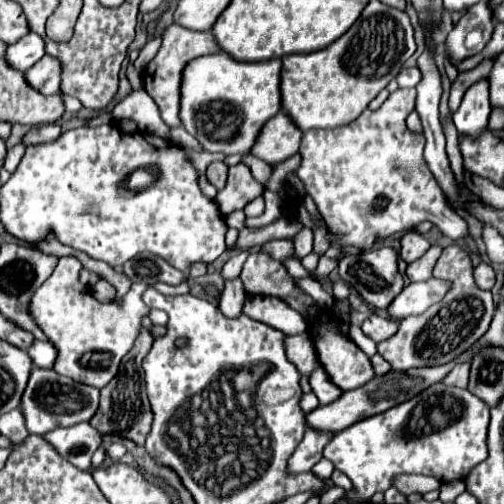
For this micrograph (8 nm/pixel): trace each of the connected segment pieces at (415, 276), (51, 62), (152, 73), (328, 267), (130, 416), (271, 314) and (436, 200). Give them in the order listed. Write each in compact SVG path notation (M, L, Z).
M430 246L430 250L418 258L414 264L408 264L406 268L406 276L410 278L410 282L420 282L420 280L428 280L432 276L432 266L436 264L438 256L440 256L442 248L440 246Z
M44 56L32 68L24 72L24 78L40 94L58 94L60 92L60 62L56 58Z
M178 24L166 26L162 30L160 38L162 38L162 46L160 46L158 54L152 58L152 62L146 66L146 70L142 74L142 80L144 80L146 92L158 104L162 120L168 126L180 126L178 110L180 110L180 78L182 78L182 70L184 70L184 66L186 66L188 60L198 58L198 56L204 56L204 54L220 52L220 46L216 44L212 32L194 32L194 30L182 28Z
M321 256L317 267L311 271L313 279L319 279L320 277L327 277L338 266L337 259L330 259L326 256Z
M142 328L134 348L126 354L126 358L122 358L122 366L120 366L116 378L100 390L100 408L94 414L94 418L90 420L90 424L98 432L102 432L102 434L120 434L120 436L126 436L126 438L134 440L136 444L144 444L144 440L150 432L152 412L150 412L150 404L148 404L148 398L146 398L144 370L142 370L140 364L142 364L142 358L148 354L152 342L154 342L154 338L150 336L150 332L146 328Z
M248 296L242 310L252 320L264 322L264 324L284 332L286 336L302 334L308 330L308 324L304 322L304 318L296 310L286 306L286 302L282 302L280 298L266 298L266 296L250 298Z
M398 88L378 110L364 110L354 122L338 126L334 130L308 130L302 136L302 164L296 170L300 180L306 184L308 194L314 198L318 212L324 216L328 230L342 236L338 246L356 244L368 250L376 238L386 238L396 232L404 232L410 226L430 220L450 240L470 238L468 224L446 204L446 196L440 190L434 174L430 174L426 160L422 158L424 136L414 134L406 128L406 116L414 110L416 90Z

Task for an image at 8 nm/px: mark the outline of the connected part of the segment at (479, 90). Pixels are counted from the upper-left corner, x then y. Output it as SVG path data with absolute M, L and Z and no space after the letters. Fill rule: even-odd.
M480 80L468 88L462 106L452 114L458 134L480 138L488 130L490 122L490 102L488 102L488 80Z

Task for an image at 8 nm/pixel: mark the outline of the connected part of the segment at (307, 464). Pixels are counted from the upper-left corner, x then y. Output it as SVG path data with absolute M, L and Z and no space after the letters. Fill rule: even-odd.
M306 428L306 434L300 442L300 446L294 450L294 454L288 460L290 472L308 472L314 464L322 460L322 450L326 442L330 442L330 436L334 434L320 434L320 430Z

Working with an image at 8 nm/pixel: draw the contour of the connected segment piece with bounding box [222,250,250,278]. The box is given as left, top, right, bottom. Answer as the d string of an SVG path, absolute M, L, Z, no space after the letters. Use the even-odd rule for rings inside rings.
M242 250L242 252L238 252L236 256L232 256L226 264L224 264L224 268L222 268L222 276L226 278L234 278L234 276L238 276L240 274L240 270L242 270L242 264L244 264L244 260L250 256L250 250Z

